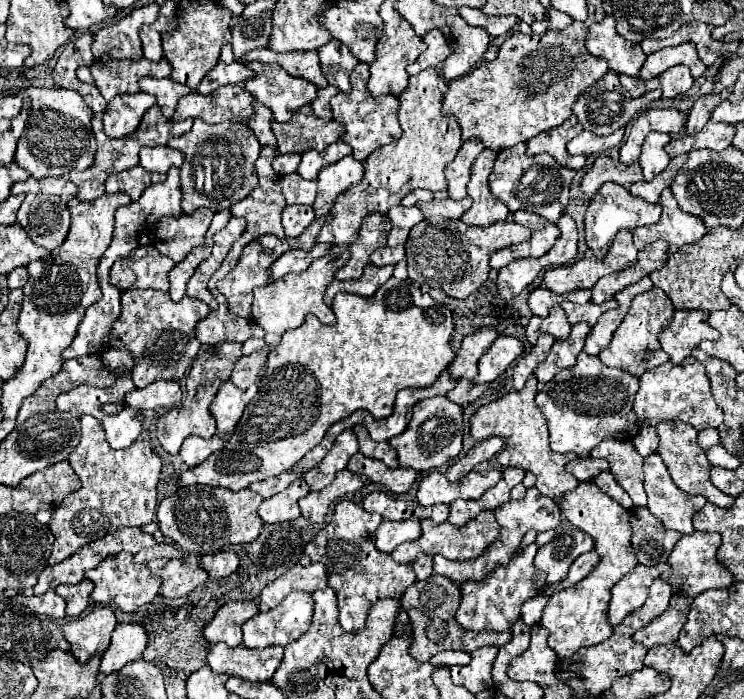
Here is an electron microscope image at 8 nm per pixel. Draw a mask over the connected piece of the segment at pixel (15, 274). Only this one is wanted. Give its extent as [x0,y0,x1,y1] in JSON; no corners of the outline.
[8,266,28,290]

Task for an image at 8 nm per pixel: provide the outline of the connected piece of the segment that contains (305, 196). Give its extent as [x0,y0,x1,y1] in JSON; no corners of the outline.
[282,172,316,204]

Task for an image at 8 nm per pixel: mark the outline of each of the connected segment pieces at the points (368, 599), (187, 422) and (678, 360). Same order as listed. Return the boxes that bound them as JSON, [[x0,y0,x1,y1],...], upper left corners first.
[[298,500,416,632],[156,342,242,454],[658,310,718,364]]

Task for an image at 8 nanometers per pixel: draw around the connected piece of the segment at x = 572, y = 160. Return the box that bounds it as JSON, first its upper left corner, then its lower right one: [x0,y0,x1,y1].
[526,116,586,170]

